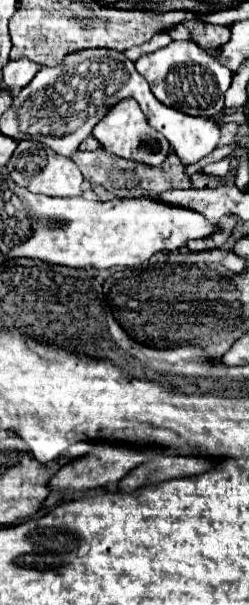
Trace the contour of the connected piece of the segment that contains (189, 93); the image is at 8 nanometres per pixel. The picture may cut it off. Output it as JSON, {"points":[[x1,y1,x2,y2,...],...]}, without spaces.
{"points":[[191,40,171,42,165,48,145,54,135,62,135,66,137,72,149,82,151,92,159,102,177,108,179,112,185,112,189,116,203,118,213,118,223,110,223,94,227,92,233,78,229,68,219,64,219,60,209,56]]}

